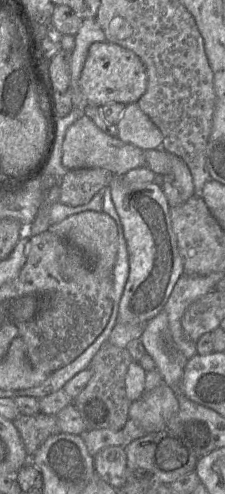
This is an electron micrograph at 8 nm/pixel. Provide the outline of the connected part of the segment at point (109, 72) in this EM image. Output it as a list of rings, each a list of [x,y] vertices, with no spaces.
[[[104,41],[94,42],[79,78],[80,89],[87,104],[102,106],[108,103],[137,103],[147,89],[147,72],[141,59],[131,50],[118,44]]]

